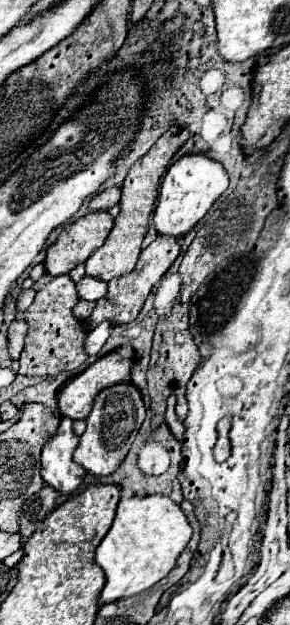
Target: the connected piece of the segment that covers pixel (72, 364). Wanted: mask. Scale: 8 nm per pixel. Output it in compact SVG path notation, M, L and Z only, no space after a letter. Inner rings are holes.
M69 275L55 277L51 283L47 283L41 291L37 291L35 301L31 307L23 313L25 323L29 325L25 347L19 357L19 375L57 375L61 371L73 371L77 369L85 359L83 341L87 331L83 325L73 317L73 307L79 301L75 283L69 279Z

